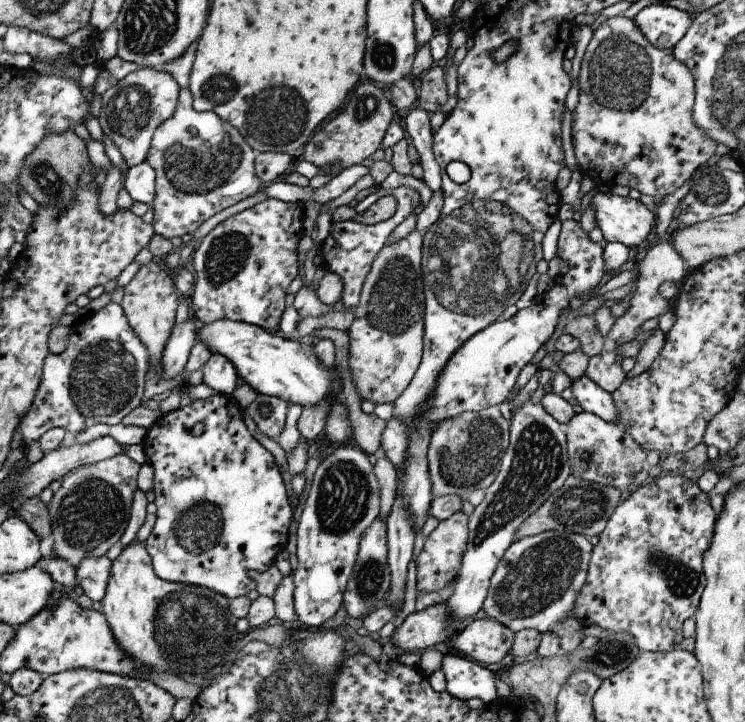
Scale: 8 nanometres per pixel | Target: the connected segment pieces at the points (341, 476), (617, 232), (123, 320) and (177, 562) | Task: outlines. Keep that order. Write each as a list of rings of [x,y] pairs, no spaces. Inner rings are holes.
[[[357,445],[334,446],[334,452],[321,460],[312,478],[308,500],[306,500],[297,529],[299,562],[296,570],[292,572],[295,584],[293,599],[296,616],[308,628],[313,626],[320,630],[324,622],[332,618],[343,605],[343,592],[346,590],[352,567],[356,562],[360,537],[363,536],[363,532],[367,528],[372,526],[372,522],[376,522],[380,509],[380,489],[374,474],[374,467],[370,464],[368,455]]]
[[[609,190],[592,196],[596,226],[608,243],[639,246],[655,230],[657,215],[638,199],[612,194]]]
[[[109,302],[104,307],[102,306],[101,309],[91,313],[70,329],[68,344],[62,354],[49,353],[44,360],[40,386],[36,390],[32,406],[16,428],[16,432],[22,436],[23,446],[28,449],[32,442],[38,442],[48,430],[57,427],[72,434],[79,434],[96,424],[123,423],[124,418],[140,406],[144,396],[147,371],[148,350],[128,324],[128,318],[121,304]]]
[[[216,393],[206,399],[194,400],[188,406],[179,407],[167,414],[164,413],[162,418],[158,418],[156,424],[148,429],[148,434],[144,436],[141,445],[147,462],[154,468],[154,486],[152,486],[152,490],[154,491],[154,496],[156,496],[155,504],[158,507],[156,524],[154,524],[154,529],[144,542],[148,554],[152,557],[154,572],[165,581],[204,587],[205,589],[216,591],[230,600],[246,597],[249,592],[257,588],[256,576],[274,565],[276,556],[286,548],[288,528],[290,528],[290,522],[292,522],[293,512],[292,506],[290,506],[288,490],[286,490],[278,465],[274,461],[274,456],[248,431],[242,407],[232,395]],[[198,422],[203,422],[204,431],[200,436],[194,436],[192,435],[192,427]]]

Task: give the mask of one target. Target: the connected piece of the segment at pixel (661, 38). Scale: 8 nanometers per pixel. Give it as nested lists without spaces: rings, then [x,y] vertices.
[[[661,2],[640,10],[633,20],[652,46],[672,52],[691,27],[693,16]]]

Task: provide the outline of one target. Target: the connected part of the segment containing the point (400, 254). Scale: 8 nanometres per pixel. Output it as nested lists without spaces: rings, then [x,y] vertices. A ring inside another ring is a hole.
[[[413,230],[408,236],[385,246],[374,258],[368,272],[350,328],[350,374],[358,396],[374,404],[394,402],[408,388],[423,355],[425,284],[422,270],[423,234]]]

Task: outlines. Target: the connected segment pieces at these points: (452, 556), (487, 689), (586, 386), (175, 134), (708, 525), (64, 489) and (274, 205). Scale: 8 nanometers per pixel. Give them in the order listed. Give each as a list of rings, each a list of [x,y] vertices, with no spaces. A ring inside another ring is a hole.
[[[456,512],[440,521],[436,529],[427,536],[416,562],[416,582],[418,593],[433,593],[442,590],[456,579],[468,544],[469,516],[464,512]]]
[[[451,649],[443,655],[441,666],[447,682],[447,691],[461,701],[481,698],[486,706],[492,706],[498,698],[494,681],[496,674]]]
[[[586,374],[580,376],[570,387],[574,398],[584,411],[595,414],[606,422],[616,423],[620,412],[616,410],[616,402],[612,394],[602,390]]]
[[[182,89],[174,114],[156,128],[145,161],[155,171],[156,198],[151,207],[154,210],[154,220],[151,224],[155,234],[164,236],[166,239],[192,234],[210,216],[256,194],[262,184],[256,176],[255,158],[255,150],[252,150],[252,146],[248,146],[243,134],[240,134],[235,126],[222,120],[212,111],[196,112],[190,90]]]
[[[666,475],[652,478],[649,483],[642,484],[635,488],[626,496],[624,500],[616,507],[612,516],[608,519],[604,530],[599,534],[599,542],[593,546],[590,564],[587,570],[585,585],[581,588],[579,596],[576,597],[575,607],[571,608],[571,616],[581,622],[582,626],[597,624],[600,628],[612,630],[614,632],[629,632],[636,639],[637,645],[642,651],[671,651],[678,648],[682,642],[682,624],[694,616],[706,586],[706,577],[703,573],[704,553],[712,544],[715,524],[717,521],[716,513],[710,505],[710,499],[705,492],[700,490],[696,482],[691,482],[689,475]]]
[[[118,454],[114,458],[83,465],[68,472],[62,478],[62,486],[57,492],[54,492],[54,498],[47,505],[51,516],[50,520],[52,520],[51,535],[54,537],[51,555],[65,558],[75,568],[83,558],[104,556],[126,532],[131,516],[132,502],[134,502],[134,493],[138,489],[137,476],[140,468],[141,465],[126,454]]]
[[[266,198],[220,222],[192,253],[196,284],[192,308],[199,324],[217,320],[242,321],[278,331],[288,286],[298,275],[296,250],[303,237],[303,204]]]

